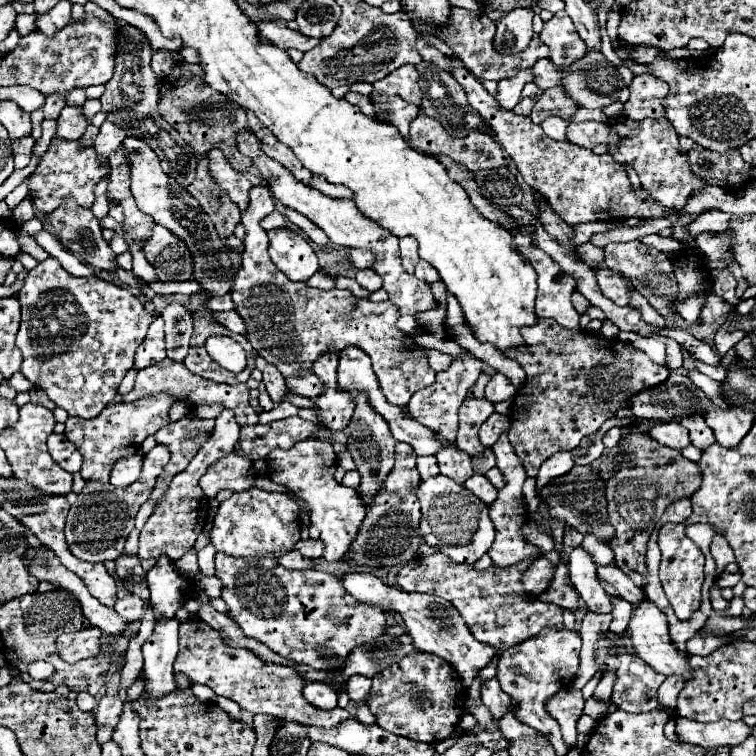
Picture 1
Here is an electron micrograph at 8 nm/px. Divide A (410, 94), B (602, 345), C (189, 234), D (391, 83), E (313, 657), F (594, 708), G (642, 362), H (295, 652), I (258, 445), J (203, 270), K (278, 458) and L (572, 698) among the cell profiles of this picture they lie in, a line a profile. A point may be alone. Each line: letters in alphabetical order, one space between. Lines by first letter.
A D
B G
C J
E H
F
I
K
L

